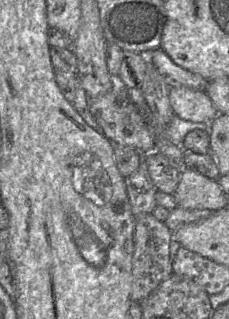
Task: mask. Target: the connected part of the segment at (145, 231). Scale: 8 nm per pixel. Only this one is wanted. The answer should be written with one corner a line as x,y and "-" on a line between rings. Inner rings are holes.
152,213
135,216
134,251
132,257
132,301
141,303
161,282
172,275
172,263
169,258
171,241
172,233
170,230
164,222
156,219

